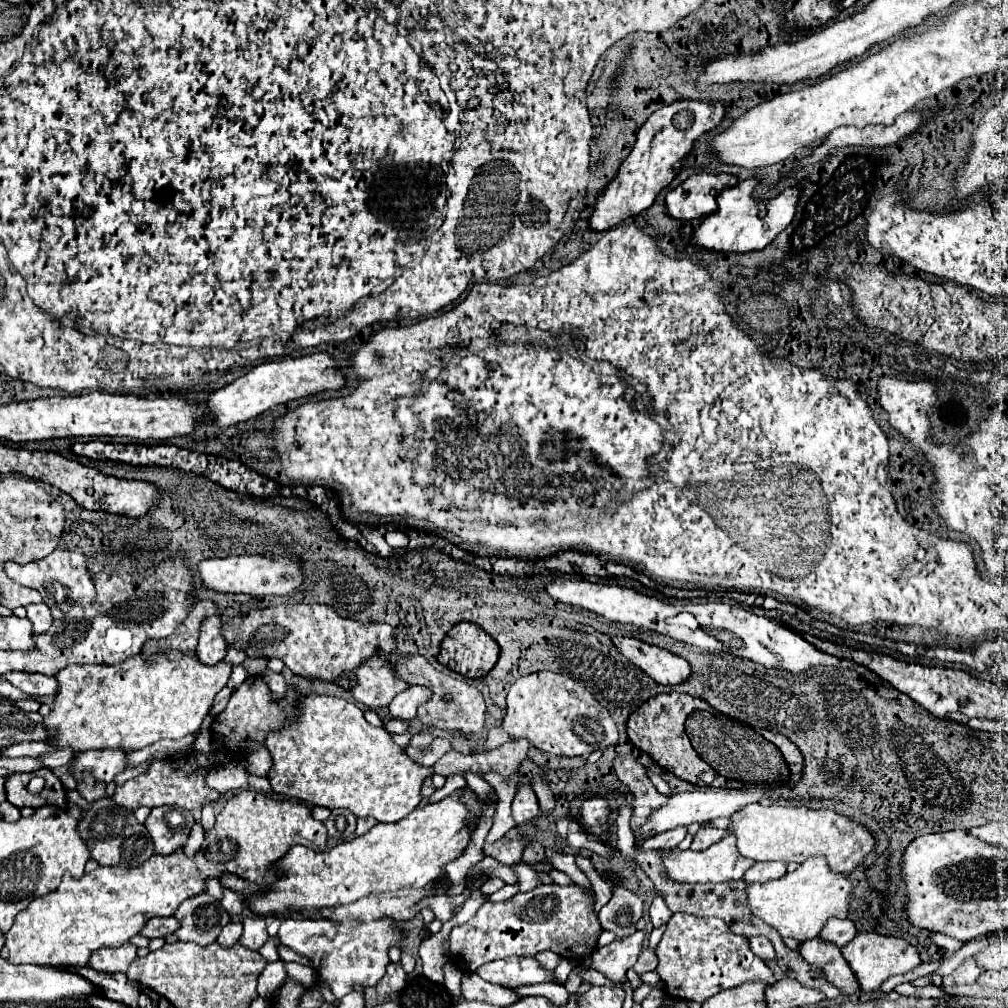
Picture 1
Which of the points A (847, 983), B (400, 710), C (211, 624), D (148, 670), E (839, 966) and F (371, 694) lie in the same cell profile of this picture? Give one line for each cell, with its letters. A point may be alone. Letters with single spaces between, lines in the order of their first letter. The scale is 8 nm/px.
A E
B
C
D
F

